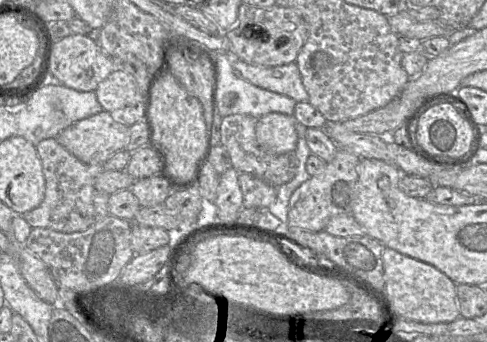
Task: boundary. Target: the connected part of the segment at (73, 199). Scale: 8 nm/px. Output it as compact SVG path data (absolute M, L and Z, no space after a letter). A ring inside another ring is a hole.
M48 138L36 146L45 178L45 195L42 203L22 215L32 227L49 228L62 233L84 231L110 215L108 201L111 194L98 191L93 180L104 171L103 164L87 164L64 148L56 138Z

